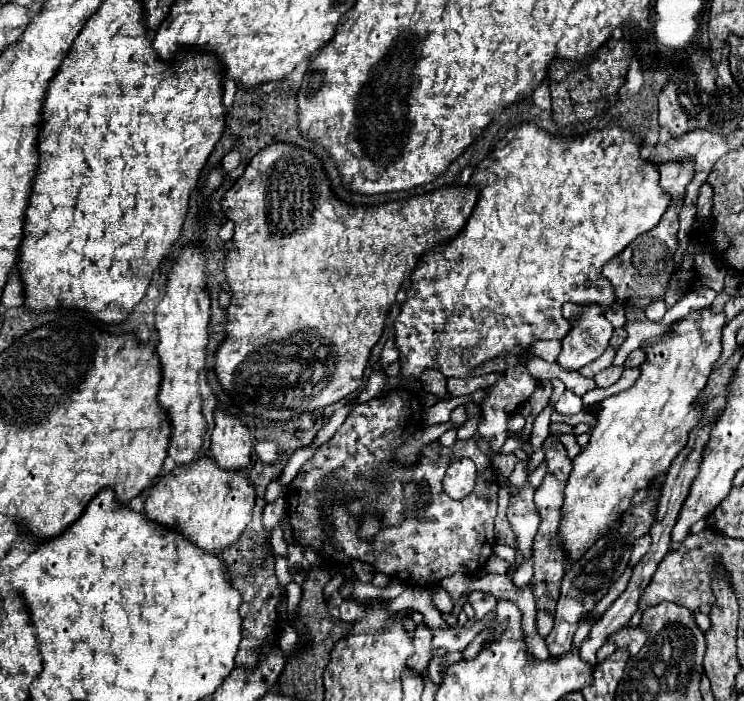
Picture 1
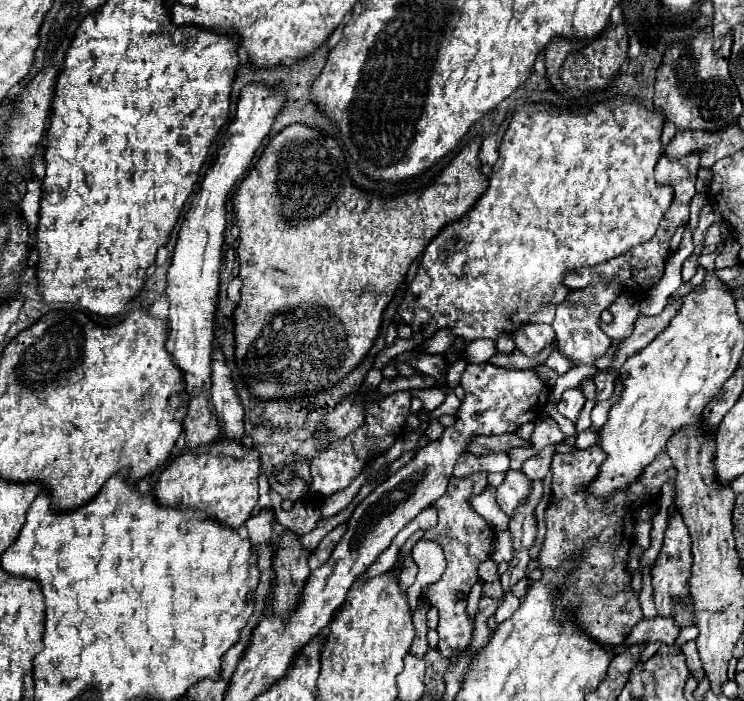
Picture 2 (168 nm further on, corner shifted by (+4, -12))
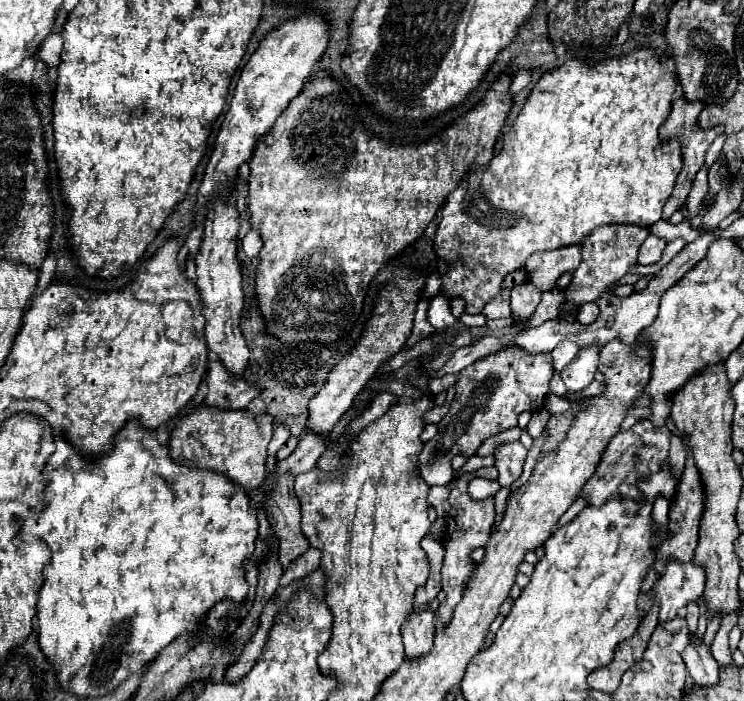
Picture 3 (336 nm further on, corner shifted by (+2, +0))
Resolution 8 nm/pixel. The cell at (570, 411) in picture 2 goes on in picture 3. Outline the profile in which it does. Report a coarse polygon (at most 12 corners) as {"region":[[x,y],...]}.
{"region":[[579,352],[561,378],[569,392],[581,392],[593,382],[597,354]]}

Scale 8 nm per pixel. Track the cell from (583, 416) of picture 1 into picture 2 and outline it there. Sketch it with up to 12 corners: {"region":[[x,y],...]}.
{"region":[[537,418],[531,444],[539,452],[563,442],[553,418]]}

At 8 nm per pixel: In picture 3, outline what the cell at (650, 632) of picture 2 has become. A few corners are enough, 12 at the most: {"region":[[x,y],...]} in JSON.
{"region":[[671,562],[657,580],[659,624],[703,594],[703,568]]}

